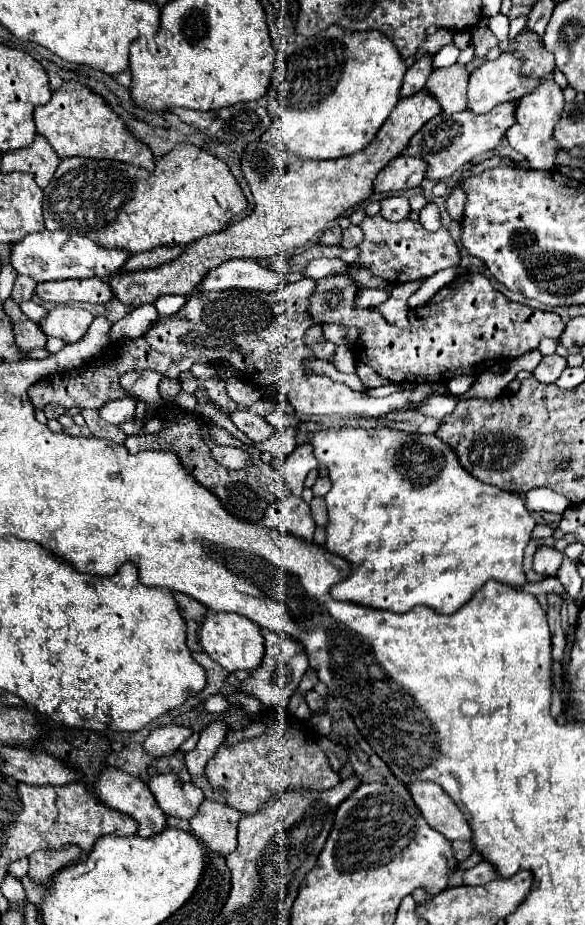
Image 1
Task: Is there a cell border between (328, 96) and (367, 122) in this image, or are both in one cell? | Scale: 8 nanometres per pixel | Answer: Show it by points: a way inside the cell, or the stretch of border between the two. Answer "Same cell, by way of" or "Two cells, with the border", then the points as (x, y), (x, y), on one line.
Same cell, by way of (344, 116)

